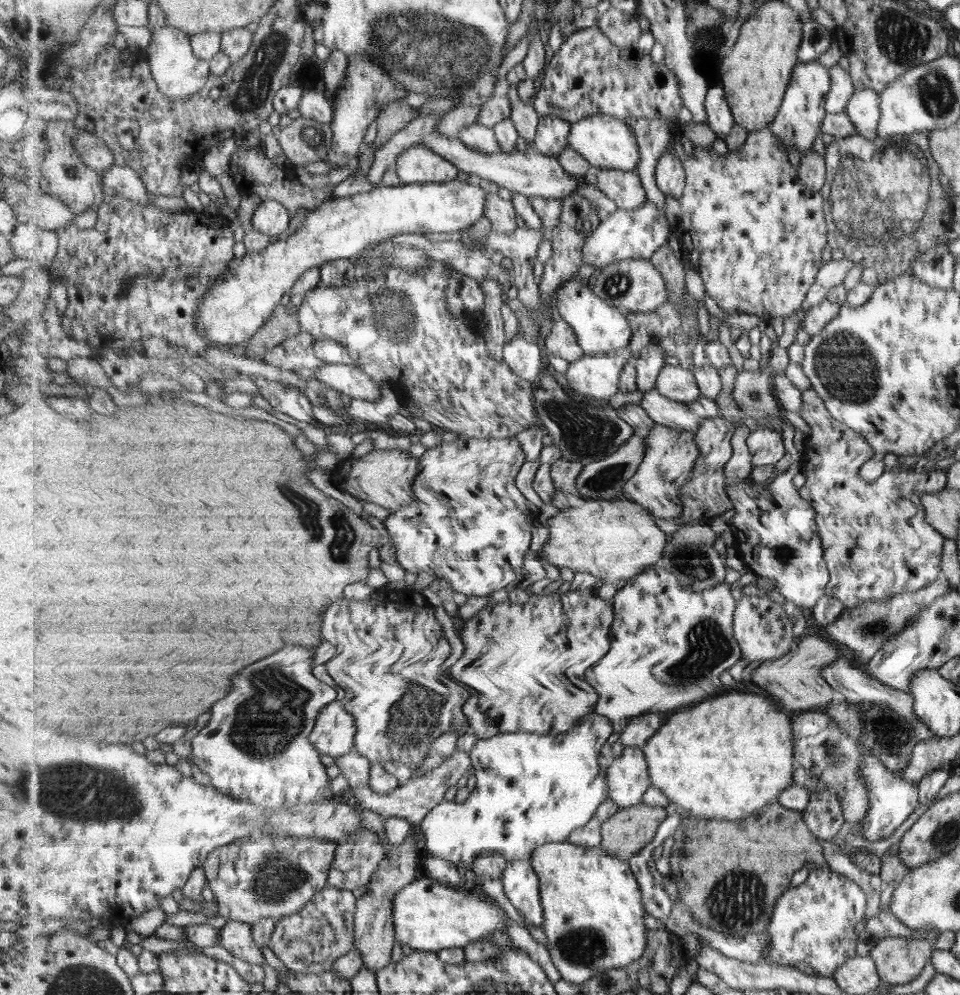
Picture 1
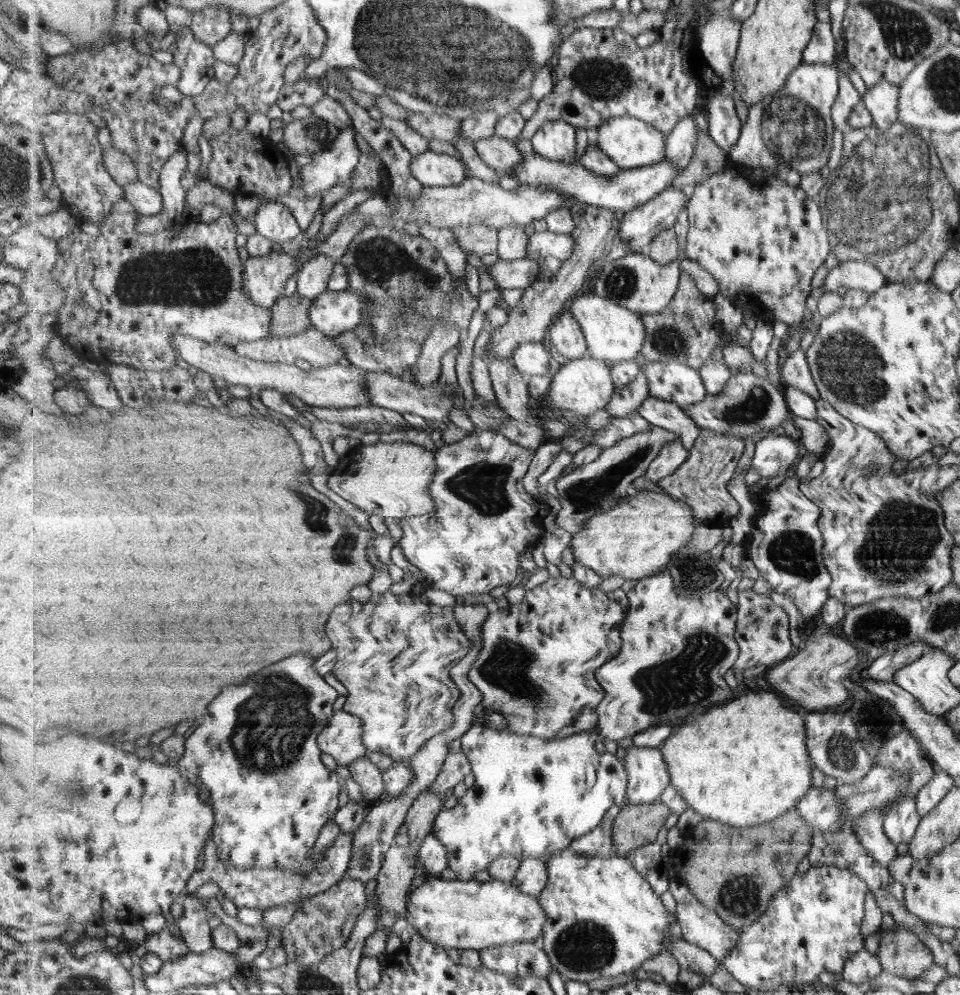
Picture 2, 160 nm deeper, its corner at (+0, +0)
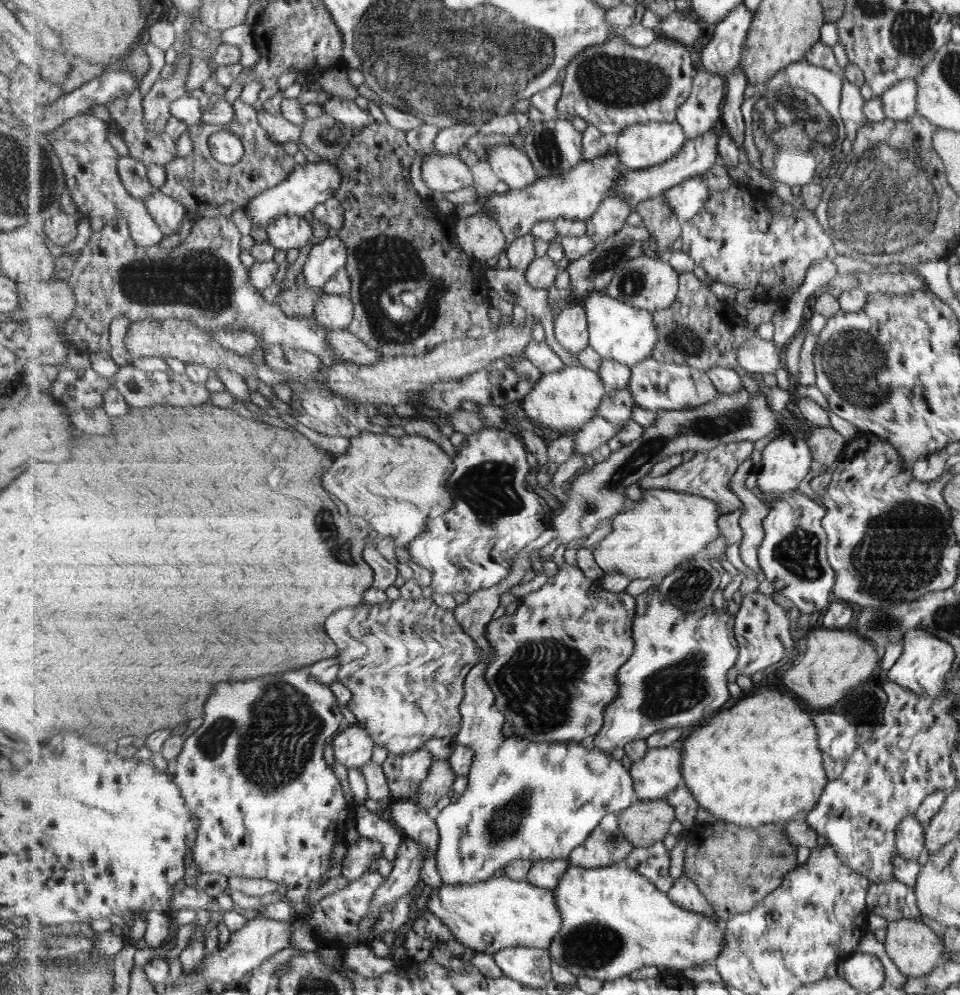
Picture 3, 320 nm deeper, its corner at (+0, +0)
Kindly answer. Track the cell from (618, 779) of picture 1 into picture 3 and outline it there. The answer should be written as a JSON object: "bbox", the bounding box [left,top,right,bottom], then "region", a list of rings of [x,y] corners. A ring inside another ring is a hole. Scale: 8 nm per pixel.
{"bbox":[630,746,684,800],"region":[[[671,746],[650,748],[645,757],[632,762],[630,772],[639,800],[666,800],[684,780],[682,753]]]}

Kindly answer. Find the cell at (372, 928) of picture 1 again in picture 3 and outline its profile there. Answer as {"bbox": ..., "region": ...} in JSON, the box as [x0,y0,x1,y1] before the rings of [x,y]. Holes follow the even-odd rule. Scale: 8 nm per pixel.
{"bbox":[416,757,457,810],"region":[[[449,757],[434,761],[429,776],[421,784],[419,796],[416,798],[417,802],[425,807],[425,810],[431,810],[444,796],[452,796],[455,778],[457,775]]]}

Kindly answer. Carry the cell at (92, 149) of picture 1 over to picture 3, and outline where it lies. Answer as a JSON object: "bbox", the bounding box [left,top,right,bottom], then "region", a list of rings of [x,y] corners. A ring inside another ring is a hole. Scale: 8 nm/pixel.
{"bbox":[118,155,156,202],"region":[[[129,155],[120,156],[118,171],[127,190],[145,202],[146,198],[156,190],[149,180],[149,168],[138,158]]]}

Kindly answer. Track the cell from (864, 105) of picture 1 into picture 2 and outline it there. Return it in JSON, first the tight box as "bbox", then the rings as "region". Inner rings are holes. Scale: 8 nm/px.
{"bbox":[862,83,898,128],"region":[[[877,83],[867,87],[862,101],[871,112],[873,127],[882,128],[895,123],[897,119],[898,85],[891,83]]]}

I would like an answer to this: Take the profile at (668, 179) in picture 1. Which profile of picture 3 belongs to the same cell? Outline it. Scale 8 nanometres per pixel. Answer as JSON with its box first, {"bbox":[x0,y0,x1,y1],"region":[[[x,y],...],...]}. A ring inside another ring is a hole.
{"bbox":[677,72,726,139],"region":[[[711,72],[695,73],[693,96],[681,104],[677,122],[685,129],[689,139],[699,138],[703,133],[722,122],[726,100],[726,79]]]}

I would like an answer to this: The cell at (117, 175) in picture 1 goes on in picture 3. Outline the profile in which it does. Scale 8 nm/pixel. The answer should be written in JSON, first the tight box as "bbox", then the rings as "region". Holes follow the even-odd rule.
{"bbox":[145,189,188,236],"region":[[[156,189],[145,200],[145,204],[154,219],[160,224],[165,236],[171,236],[181,230],[188,210],[176,198],[167,196],[161,189]]]}

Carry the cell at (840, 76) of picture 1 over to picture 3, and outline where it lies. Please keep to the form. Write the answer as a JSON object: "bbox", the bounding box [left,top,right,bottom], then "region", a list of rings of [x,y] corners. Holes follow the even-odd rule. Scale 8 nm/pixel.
{"bbox":[840,80,869,140],"region":[[[845,80],[840,104],[840,114],[844,120],[847,138],[856,140],[860,130],[869,123],[865,116],[866,100],[861,96],[859,86]]]}

